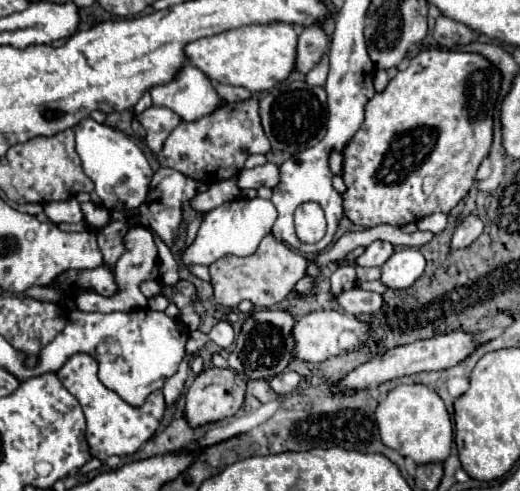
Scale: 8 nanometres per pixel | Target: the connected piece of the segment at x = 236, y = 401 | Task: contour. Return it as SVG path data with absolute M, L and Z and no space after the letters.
M207 368L191 384L185 396L185 418L191 426L203 426L229 416L235 416L245 398L245 378L229 368Z

